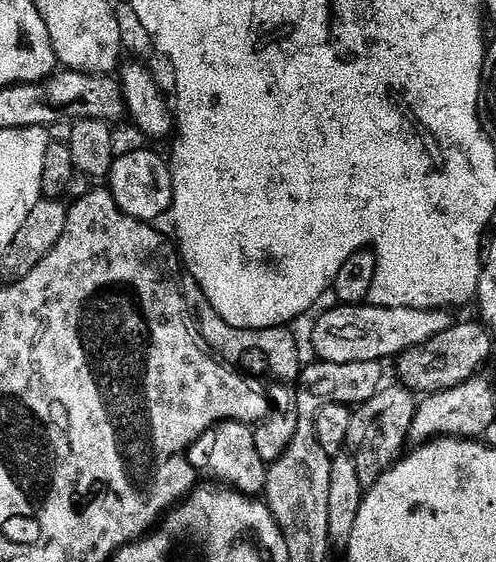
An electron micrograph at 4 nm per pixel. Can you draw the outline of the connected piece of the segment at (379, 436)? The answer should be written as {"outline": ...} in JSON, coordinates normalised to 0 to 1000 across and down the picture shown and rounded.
{"outline":[[[772,687],[758,703],[708,731],[694,797],[718,829],[718,843],[732,865],[752,861],[813,810],[810,795],[823,790],[829,747],[841,728],[843,712],[825,690]]]}

